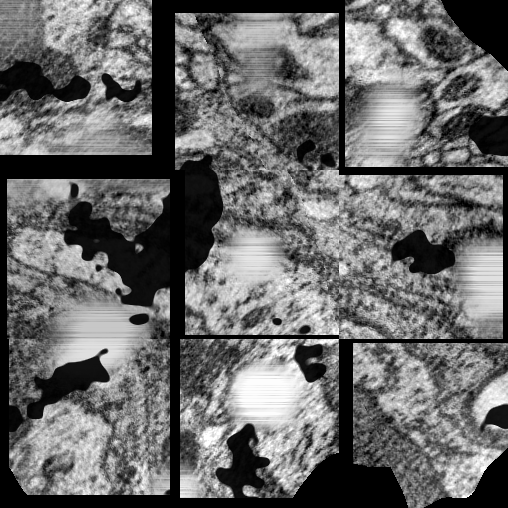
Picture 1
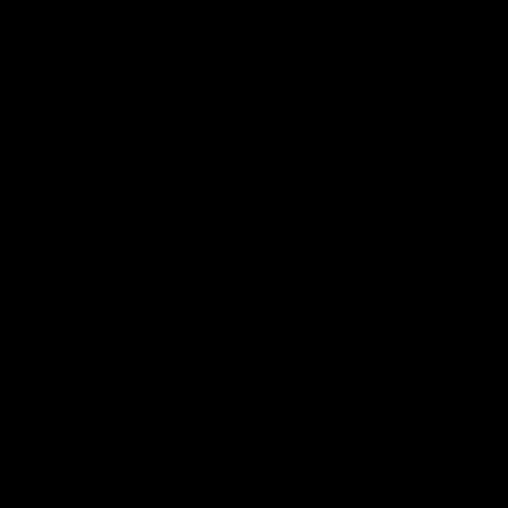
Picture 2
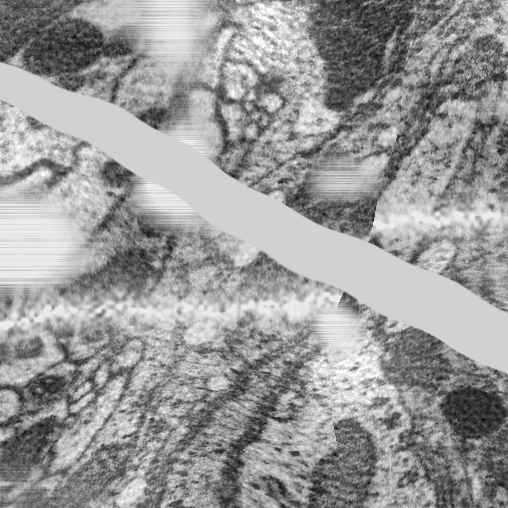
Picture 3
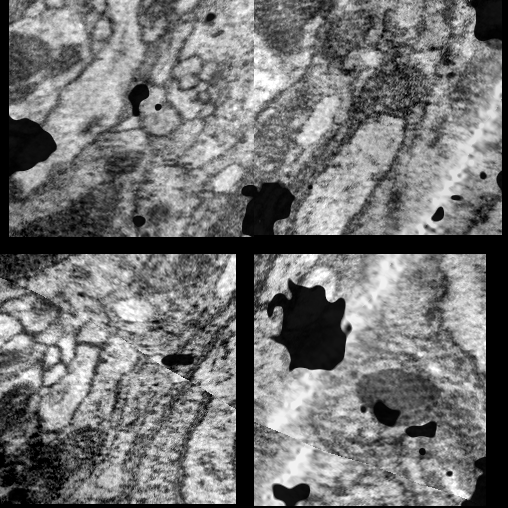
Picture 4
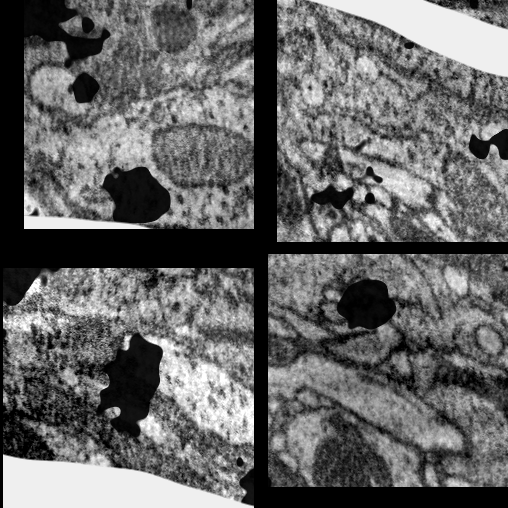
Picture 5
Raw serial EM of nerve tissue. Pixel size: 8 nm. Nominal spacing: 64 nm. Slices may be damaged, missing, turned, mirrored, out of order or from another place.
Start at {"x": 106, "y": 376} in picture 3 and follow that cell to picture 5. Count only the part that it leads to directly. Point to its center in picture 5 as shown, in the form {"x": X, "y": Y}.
{"x": 344, "y": 181}

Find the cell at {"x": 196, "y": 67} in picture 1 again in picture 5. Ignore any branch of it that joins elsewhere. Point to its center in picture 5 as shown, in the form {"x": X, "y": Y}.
{"x": 372, "y": 348}

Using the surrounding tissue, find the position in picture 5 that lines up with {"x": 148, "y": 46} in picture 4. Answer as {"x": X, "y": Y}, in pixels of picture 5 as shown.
{"x": 318, "y": 352}

